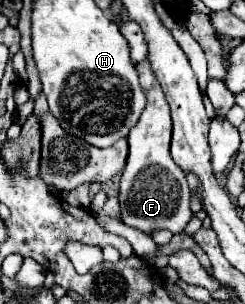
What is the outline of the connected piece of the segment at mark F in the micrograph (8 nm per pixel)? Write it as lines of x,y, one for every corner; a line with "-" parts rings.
148,59
136,65
140,85
146,91
146,107
136,123
136,127
128,133
128,159
120,179
120,221
152,235
158,229
182,229
188,225
192,211
190,211
190,193
188,183
184,179
184,171
172,161
170,157
170,135
172,135
172,121
170,121
170,107
164,99
162,87
154,77

